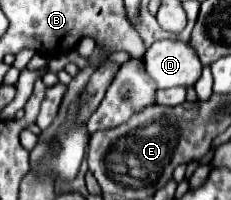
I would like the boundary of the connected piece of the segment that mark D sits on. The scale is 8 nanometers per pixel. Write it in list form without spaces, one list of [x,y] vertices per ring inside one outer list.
[[[159,40],[147,48],[145,68],[157,88],[173,88],[193,86],[201,76],[203,64],[191,44],[181,40]]]

